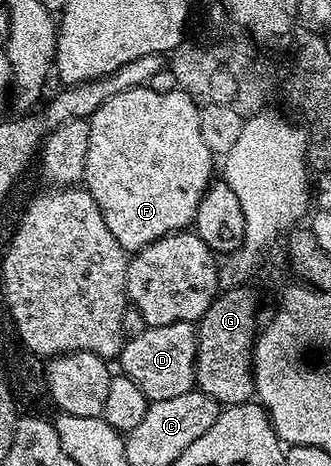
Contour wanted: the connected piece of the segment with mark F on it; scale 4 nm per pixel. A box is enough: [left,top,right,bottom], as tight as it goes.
[82,85,214,252]

